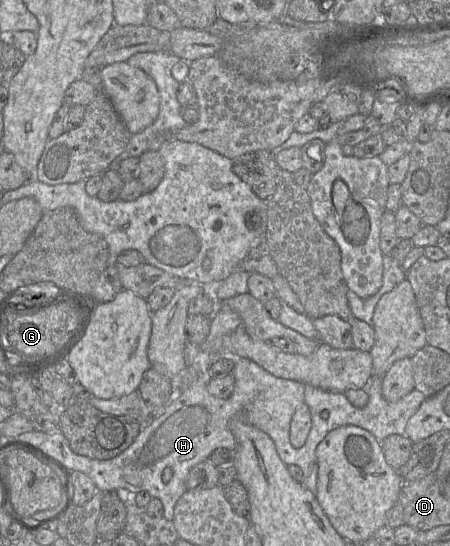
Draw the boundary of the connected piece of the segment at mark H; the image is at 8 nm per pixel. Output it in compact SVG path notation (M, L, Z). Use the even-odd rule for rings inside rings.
M236 358L231 373L235 378L235 385L232 394L228 398L215 397L207 391L206 384L193 382L179 397L174 397L169 402L161 415L148 423L144 423L139 435L125 451L109 460L94 460L74 453L62 432L44 433L33 430L21 434L18 439L37 446L46 454L57 459L67 469L86 474L94 482L98 491L117 491L124 488L133 494L141 491L148 492L152 498L157 498L162 502L163 516L167 520L173 520L175 505L178 499L187 491L186 481L190 470L198 463L207 460L211 453L218 448L224 448L232 452L236 450L237 442L229 428L231 419L236 416L242 416L248 424L269 435L282 462L286 466L296 465L300 467L303 472L301 484L315 495L318 476L316 448L330 431L345 425L358 426L369 431L379 441L383 441L390 435L405 435L408 420L417 412L426 399L423 393L414 389L400 400L388 402L382 394L383 377L372 374L363 388L369 396L369 401L365 407L357 408L348 401L344 393L305 385L295 380L278 378L247 358ZM302 403L306 403L310 410L312 424L305 444L300 448L294 448L289 437L290 423L296 409ZM165 468L172 469L172 477L168 482L162 480L162 473Z

